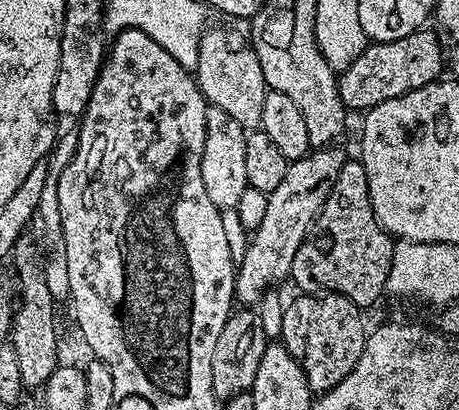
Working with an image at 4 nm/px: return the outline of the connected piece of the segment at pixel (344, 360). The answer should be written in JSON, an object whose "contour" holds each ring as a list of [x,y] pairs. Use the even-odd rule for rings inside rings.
{"contour":[[[339,293],[298,295],[291,305],[289,302],[285,306],[280,341],[304,371],[311,394],[327,393],[349,375],[352,367],[356,367],[368,332],[358,313],[361,313],[359,306]]]}

